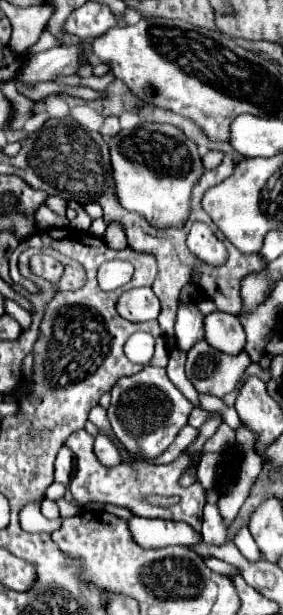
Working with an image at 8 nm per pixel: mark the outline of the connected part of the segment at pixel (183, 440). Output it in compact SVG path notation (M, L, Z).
M186 425L186 427L176 435L174 443L170 445L170 449L168 449L164 455L160 455L156 461L148 461L148 463L156 463L156 465L160 465L160 463L172 463L196 437L198 437L198 431L192 429L190 425Z

